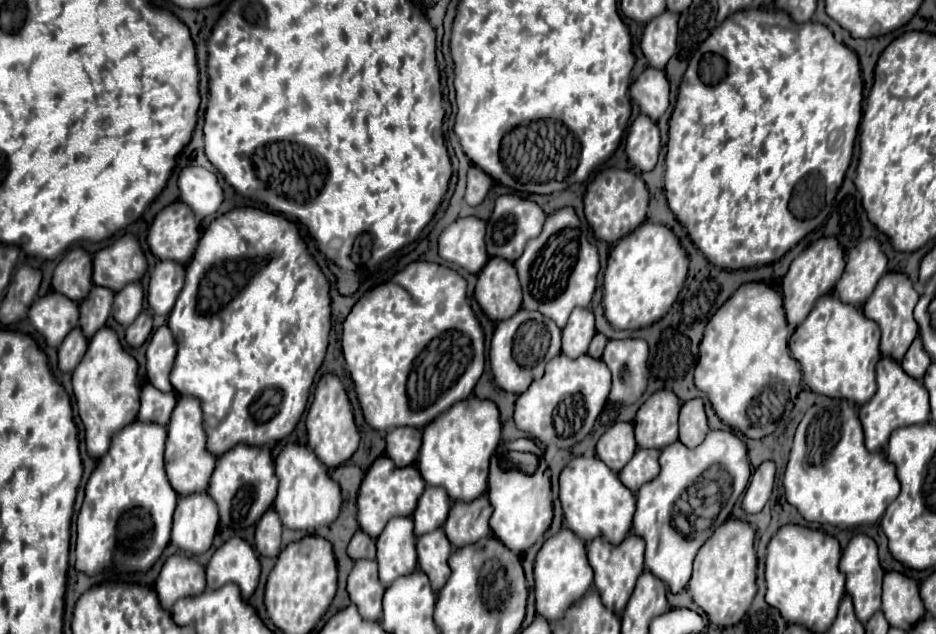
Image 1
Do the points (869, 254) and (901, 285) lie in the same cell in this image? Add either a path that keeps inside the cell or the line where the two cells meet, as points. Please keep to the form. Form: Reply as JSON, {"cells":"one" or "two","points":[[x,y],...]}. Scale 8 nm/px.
{"cells":"two","points":[[862,309],[865,302],[868,302],[868,299],[872,297],[873,290],[876,290],[880,279],[889,270]]}

